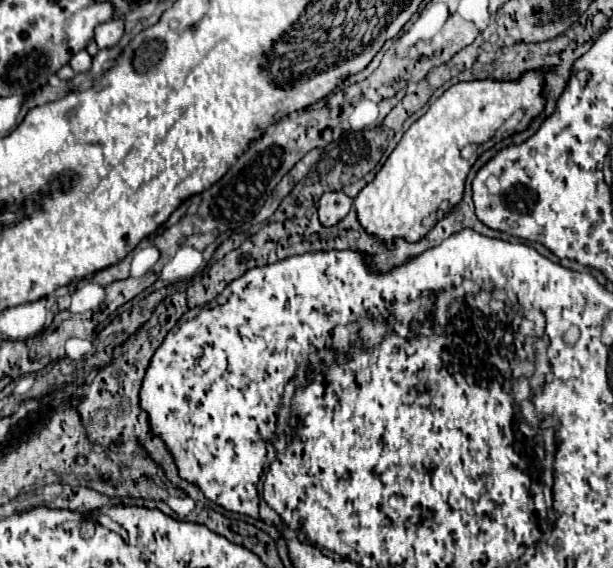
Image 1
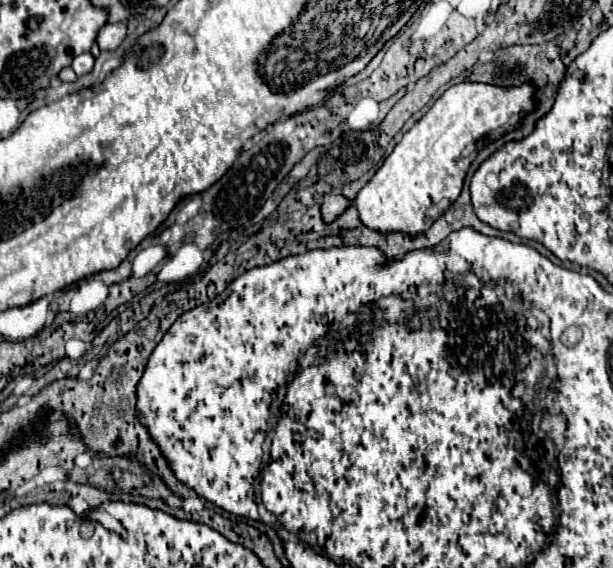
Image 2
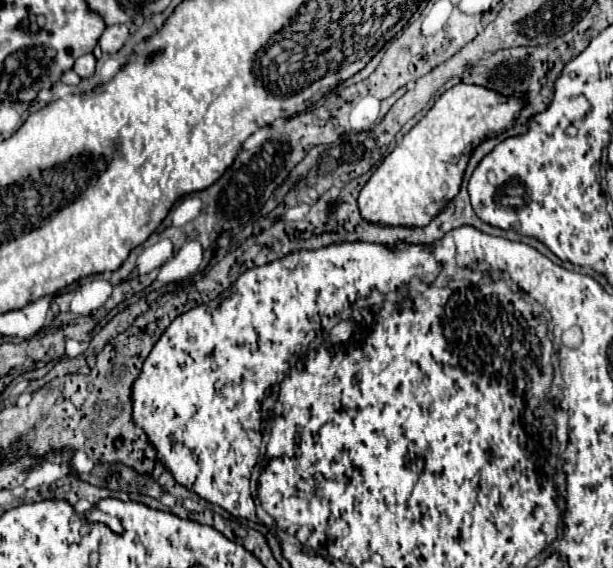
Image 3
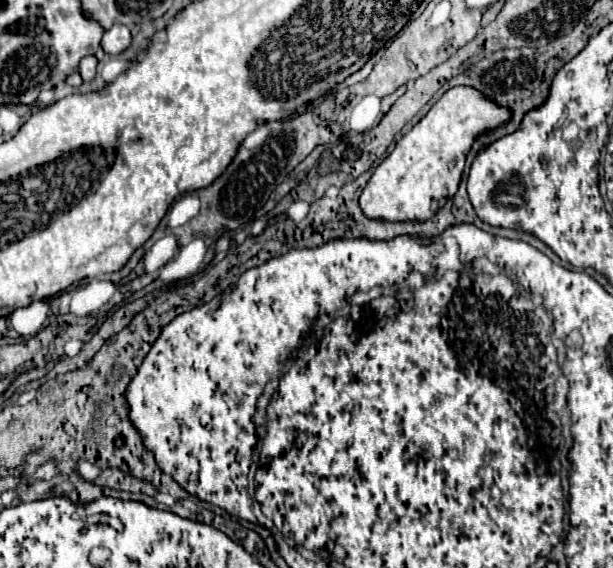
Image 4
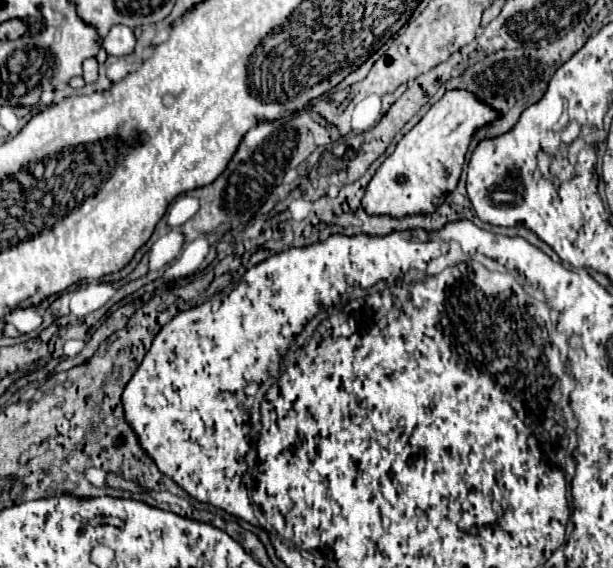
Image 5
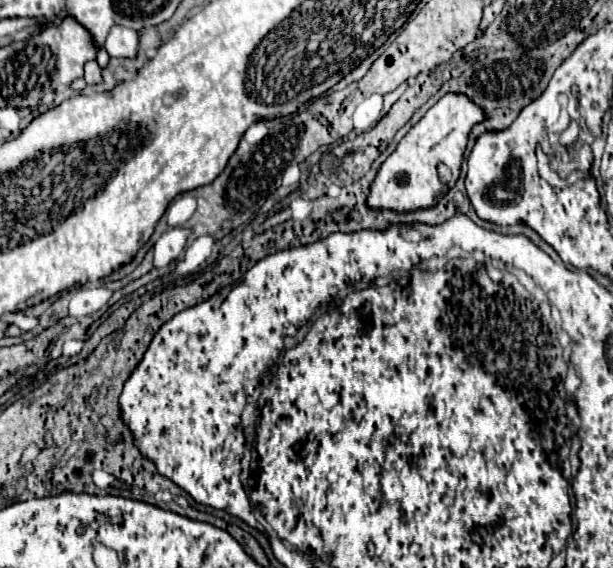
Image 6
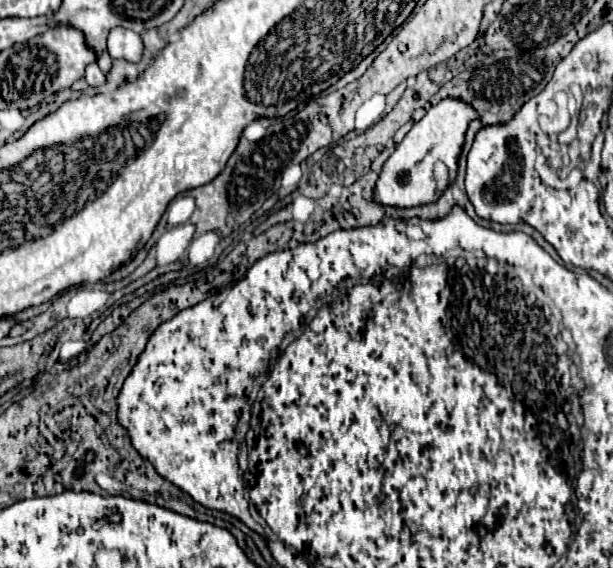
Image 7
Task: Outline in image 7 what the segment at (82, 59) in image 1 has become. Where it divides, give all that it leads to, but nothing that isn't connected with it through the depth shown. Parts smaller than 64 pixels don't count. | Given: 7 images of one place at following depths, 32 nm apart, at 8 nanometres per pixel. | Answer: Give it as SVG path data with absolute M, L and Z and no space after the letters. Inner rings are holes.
M96 62L88 64L84 78L86 78L86 82L88 82L90 86L102 86L102 84L104 84L104 72L98 68Z

